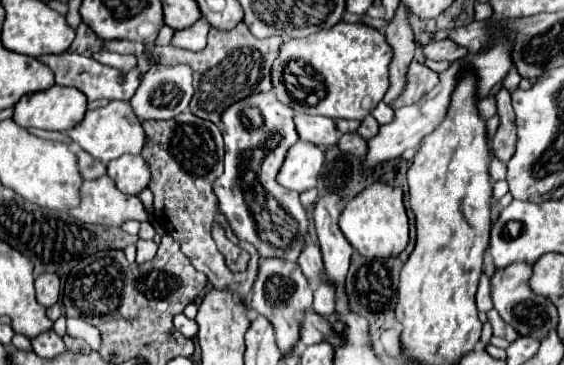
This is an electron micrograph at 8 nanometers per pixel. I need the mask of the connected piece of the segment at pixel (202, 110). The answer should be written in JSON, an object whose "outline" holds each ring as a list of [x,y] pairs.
{"outline":[[[240,22],[236,28],[228,32],[212,28],[208,34],[208,44],[200,52],[180,50],[174,46],[156,46],[154,56],[160,64],[188,64],[194,70],[194,96],[188,110],[194,116],[200,116],[220,126],[220,114],[224,112],[224,108],[254,92],[272,90],[270,66],[280,50],[280,44],[282,44],[280,36],[270,36],[264,40],[254,38],[248,26]]]}

